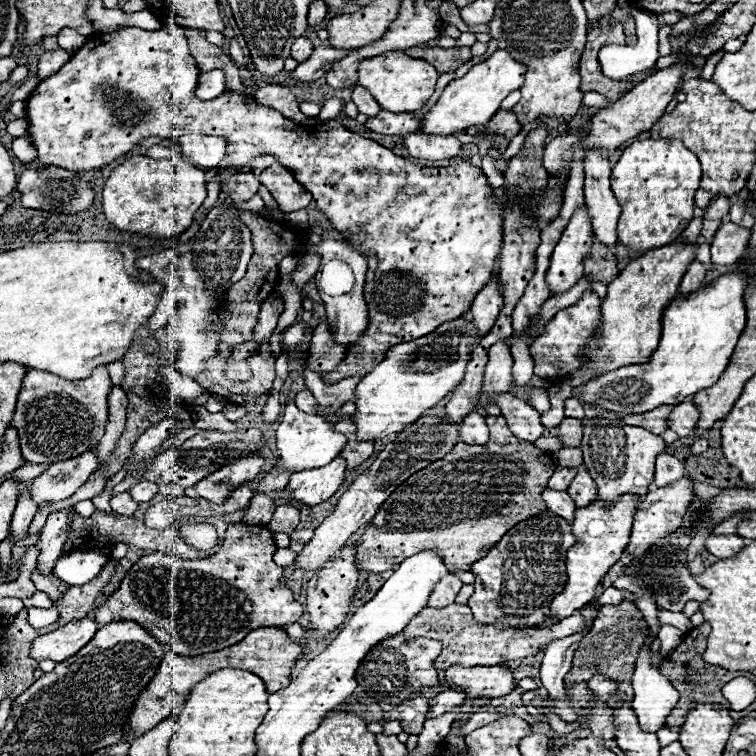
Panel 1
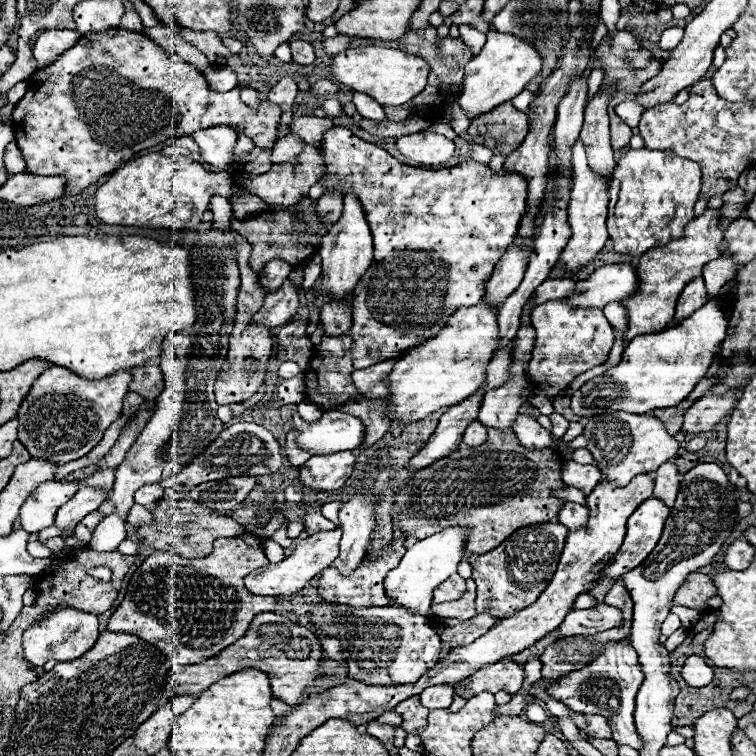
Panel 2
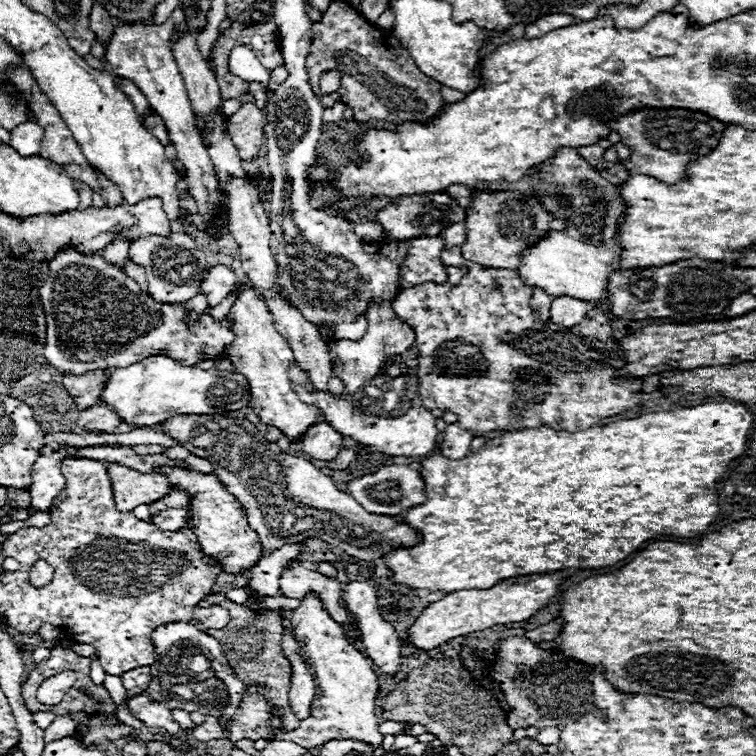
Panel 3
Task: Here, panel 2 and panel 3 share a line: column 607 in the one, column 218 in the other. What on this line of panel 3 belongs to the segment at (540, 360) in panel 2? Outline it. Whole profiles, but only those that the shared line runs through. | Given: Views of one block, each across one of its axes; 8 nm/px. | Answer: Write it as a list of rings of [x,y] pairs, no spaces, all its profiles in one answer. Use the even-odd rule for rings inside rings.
[[[74,246],[56,252],[48,262],[48,280],[40,290],[40,300],[46,314],[44,358],[62,376],[86,374],[100,368],[122,368],[158,354],[172,356],[182,366],[198,366],[204,360],[218,360],[226,352],[226,346],[234,342],[228,316],[214,320],[206,312],[188,312],[184,304],[158,304],[130,276],[126,276],[120,264],[108,264],[102,258],[102,252],[86,256]]]

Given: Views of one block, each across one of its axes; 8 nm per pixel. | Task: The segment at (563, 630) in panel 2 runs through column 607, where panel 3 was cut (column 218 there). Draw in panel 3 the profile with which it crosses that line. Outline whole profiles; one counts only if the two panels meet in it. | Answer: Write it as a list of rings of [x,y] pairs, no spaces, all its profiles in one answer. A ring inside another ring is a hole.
[[[208,606],[208,608],[196,608],[194,610],[194,620],[204,626],[204,628],[224,628],[226,620],[230,620],[230,614],[222,606]]]

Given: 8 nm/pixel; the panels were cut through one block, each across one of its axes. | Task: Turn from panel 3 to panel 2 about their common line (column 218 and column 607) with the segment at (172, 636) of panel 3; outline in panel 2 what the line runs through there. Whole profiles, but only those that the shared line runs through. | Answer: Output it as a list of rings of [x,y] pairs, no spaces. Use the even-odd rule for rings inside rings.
[[[624,640],[624,642],[608,642],[604,652],[592,664],[560,678],[558,684],[546,682],[546,680],[540,680],[538,684],[544,684],[546,692],[554,700],[564,702],[574,712],[606,716],[608,724],[612,728],[612,740],[618,746],[624,744],[634,750],[640,750],[644,746],[644,742],[640,740],[640,734],[634,724],[634,698],[642,684],[642,678],[644,678],[644,674],[640,672],[638,656],[636,656],[634,648],[630,646],[630,640]]]

